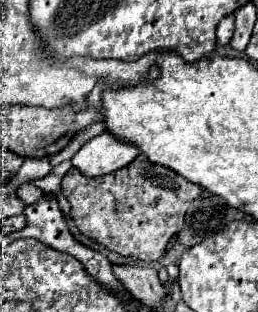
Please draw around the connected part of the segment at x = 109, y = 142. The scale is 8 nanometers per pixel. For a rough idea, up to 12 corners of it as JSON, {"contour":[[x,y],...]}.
{"contour":[[105,131],[71,163],[85,177],[109,175],[139,155]]}

